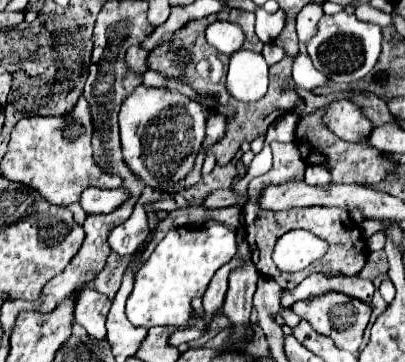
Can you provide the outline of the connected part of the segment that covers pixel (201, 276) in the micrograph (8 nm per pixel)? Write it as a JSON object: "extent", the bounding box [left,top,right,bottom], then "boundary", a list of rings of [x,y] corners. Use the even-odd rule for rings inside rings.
{"extent":[127,224,237,328],"boundary":[[[211,224],[211,226],[197,226],[197,228],[189,228],[189,226],[181,226],[181,228],[173,228],[167,232],[167,236],[157,244],[157,248],[153,250],[153,254],[141,264],[141,268],[137,270],[135,276],[135,288],[127,300],[127,318],[131,324],[143,326],[143,328],[151,328],[151,326],[183,326],[189,322],[191,318],[191,300],[195,296],[203,296],[203,292],[207,290],[213,274],[227,264],[237,252],[235,246],[235,232],[231,232],[225,224]]]}

